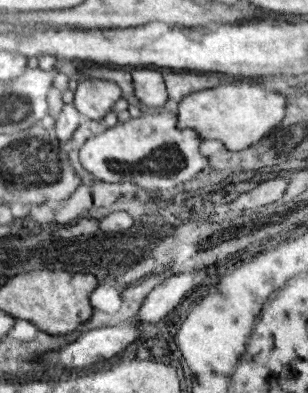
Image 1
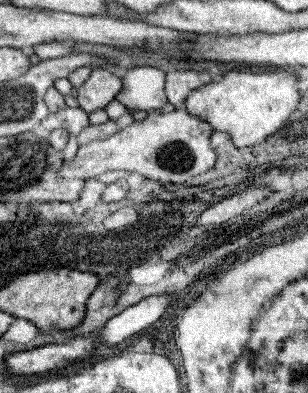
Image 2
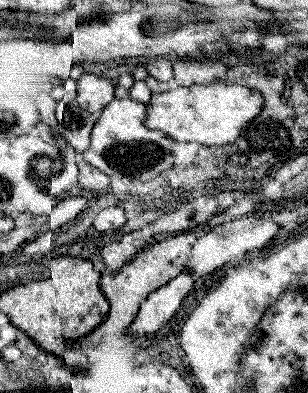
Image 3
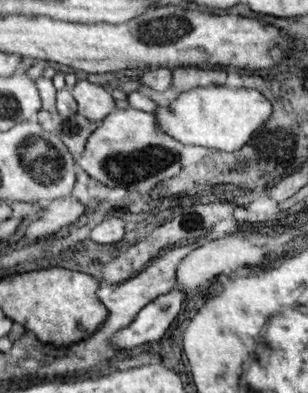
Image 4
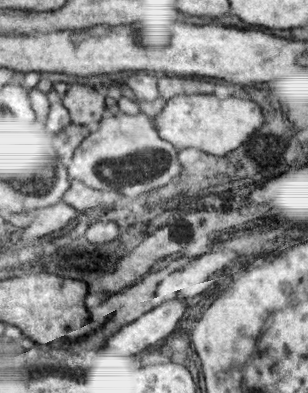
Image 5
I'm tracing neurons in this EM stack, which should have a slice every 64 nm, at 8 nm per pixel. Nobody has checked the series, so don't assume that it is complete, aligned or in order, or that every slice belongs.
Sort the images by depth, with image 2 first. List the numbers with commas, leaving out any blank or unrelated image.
2, 1, 5, 4, 3

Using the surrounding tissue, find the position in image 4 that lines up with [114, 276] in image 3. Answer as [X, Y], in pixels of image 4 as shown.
[113, 286]

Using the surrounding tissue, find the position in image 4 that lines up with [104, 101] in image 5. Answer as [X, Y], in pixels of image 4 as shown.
[111, 98]

